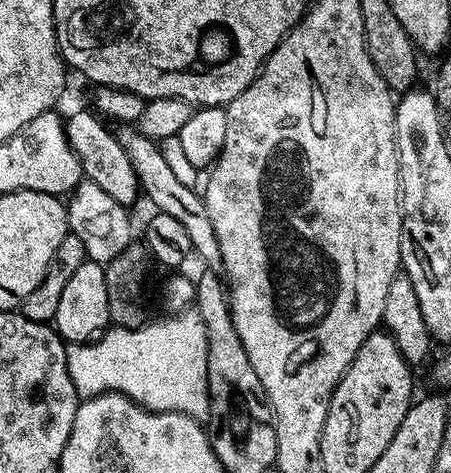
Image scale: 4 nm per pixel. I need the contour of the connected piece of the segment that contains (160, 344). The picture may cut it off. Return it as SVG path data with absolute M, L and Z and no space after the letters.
M194 308L165 317L137 330L109 328L93 341L69 345L66 364L81 399L115 392L125 394L146 410L185 414L196 422L207 423L212 404L208 401L206 324Z

